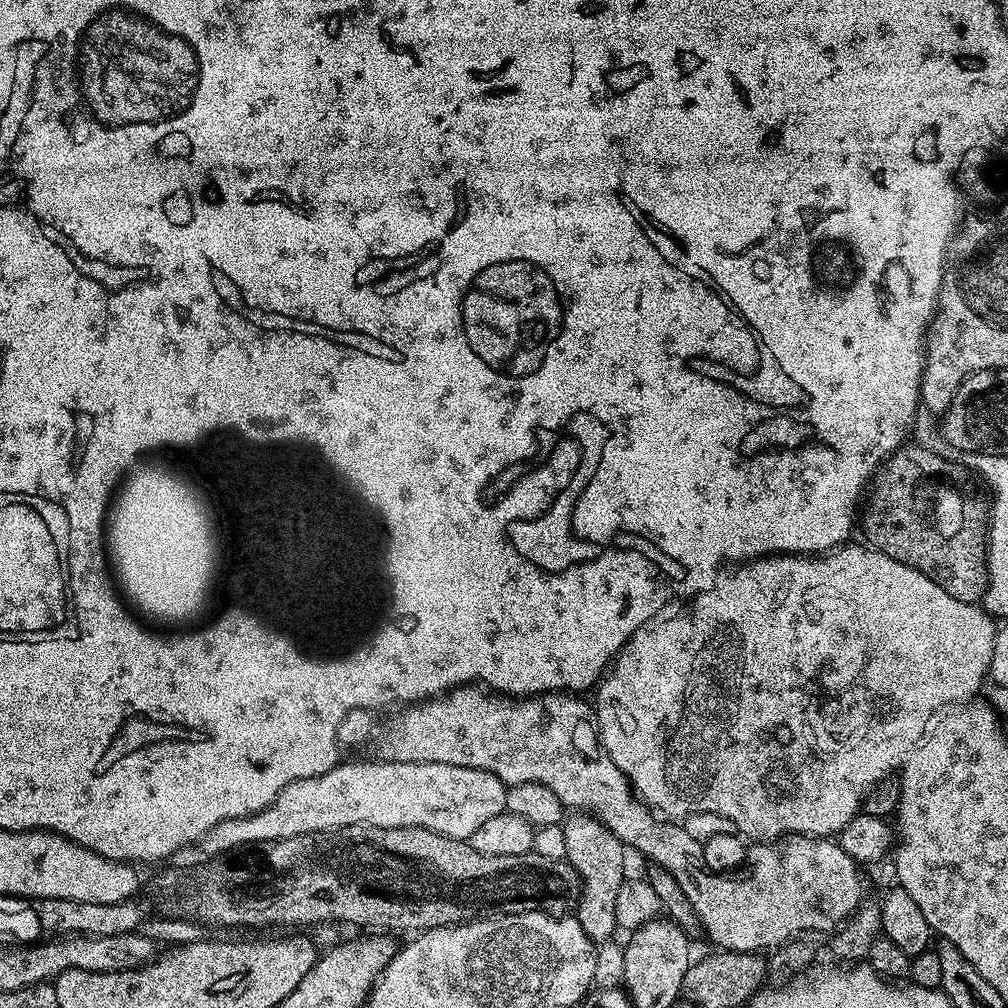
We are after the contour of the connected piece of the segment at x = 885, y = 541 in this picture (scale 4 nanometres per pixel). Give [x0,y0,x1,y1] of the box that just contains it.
[862,446,990,604]

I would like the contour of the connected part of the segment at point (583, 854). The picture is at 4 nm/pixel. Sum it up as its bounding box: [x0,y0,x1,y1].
[562,814,626,942]

